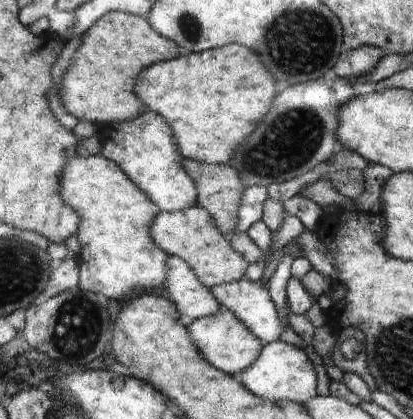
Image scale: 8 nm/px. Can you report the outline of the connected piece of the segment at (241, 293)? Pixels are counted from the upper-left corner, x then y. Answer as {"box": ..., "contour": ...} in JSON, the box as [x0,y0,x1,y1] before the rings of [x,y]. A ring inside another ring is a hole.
{"box":[212,278,288,343],"contour":[[[244,278],[237,280],[237,282],[221,284],[220,287],[212,289],[212,294],[220,302],[223,310],[233,312],[233,316],[237,316],[237,320],[241,320],[241,324],[245,324],[245,328],[251,330],[253,336],[257,336],[259,341],[263,343],[278,341],[283,330],[288,328],[281,324],[279,312],[277,312],[271,296],[267,292],[267,286],[263,286],[259,281],[250,282]]]}

